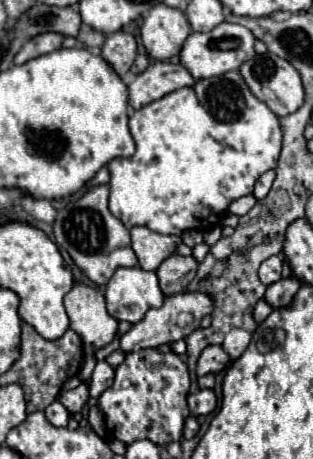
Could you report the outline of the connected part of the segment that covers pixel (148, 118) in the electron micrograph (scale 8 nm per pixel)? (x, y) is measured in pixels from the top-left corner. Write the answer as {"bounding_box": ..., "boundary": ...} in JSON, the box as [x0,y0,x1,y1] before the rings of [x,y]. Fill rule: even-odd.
{"bounding_box":[108,71,282,235],"boundary":[[[240,71],[200,79],[194,89],[182,87],[134,111],[130,117],[130,131],[136,141],[136,153],[128,159],[112,159],[108,163],[112,173],[110,211],[128,229],[142,225],[164,235],[180,235],[186,229],[206,231],[216,225],[226,215],[226,209],[234,199],[252,193],[256,179],[264,171],[276,167],[282,143],[278,115],[252,95]],[[198,105],[208,111],[208,131],[200,131],[192,123]]]}

